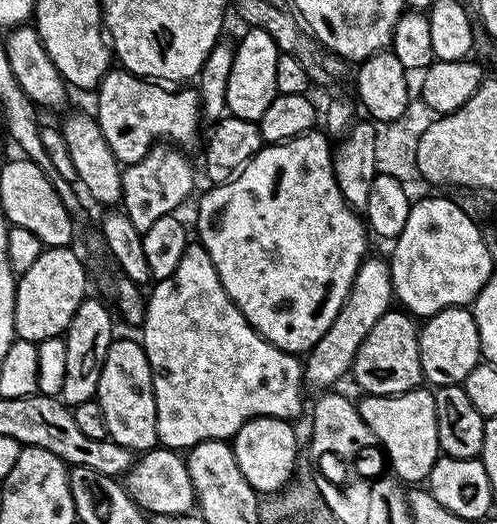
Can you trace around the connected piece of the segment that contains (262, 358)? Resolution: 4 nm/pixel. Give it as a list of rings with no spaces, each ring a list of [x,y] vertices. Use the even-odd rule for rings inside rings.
[[[199,242],[188,243],[186,248],[182,250],[182,258],[179,259],[174,274],[170,274],[170,278],[165,280],[155,281],[151,288],[152,293],[150,291],[147,293],[144,305],[144,323],[142,325],[144,336],[142,335],[142,343],[152,371],[154,402],[156,403],[156,425],[158,426],[156,438],[163,447],[173,450],[187,450],[193,448],[198,442],[206,442],[207,440],[231,441],[236,432],[242,430],[242,426],[248,420],[253,420],[259,416],[273,416],[279,420],[295,421],[295,416],[304,408],[304,392],[306,393],[304,369],[301,361],[293,353],[284,352],[278,346],[270,343],[269,340],[264,340],[252,329],[250,322],[246,322],[242,310],[238,310],[238,306],[230,298],[230,294],[226,294],[226,290],[218,278],[218,270],[214,266],[214,262],[210,262],[210,254],[206,254],[206,250]]]

